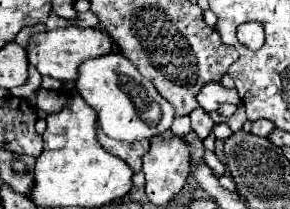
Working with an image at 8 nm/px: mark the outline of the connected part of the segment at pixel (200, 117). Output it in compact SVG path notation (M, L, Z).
M200 107L194 109L190 113L190 119L192 119L192 129L196 133L198 139L206 139L210 133L212 133L212 127L214 127L214 121L208 117L208 113L204 113Z

